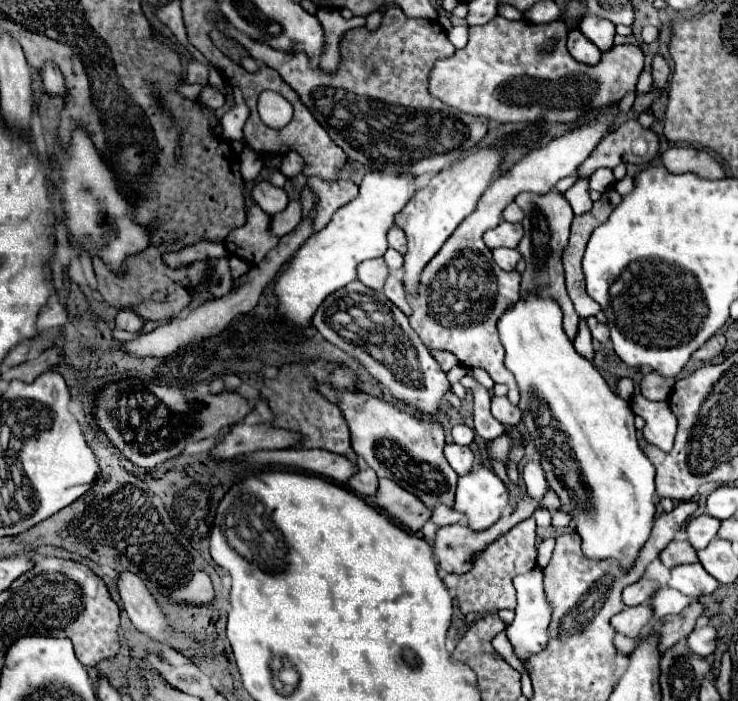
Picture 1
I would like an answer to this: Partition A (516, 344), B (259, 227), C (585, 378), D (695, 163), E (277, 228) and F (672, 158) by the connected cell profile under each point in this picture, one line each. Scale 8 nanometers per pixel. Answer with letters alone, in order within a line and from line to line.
A C
B
D F
E

